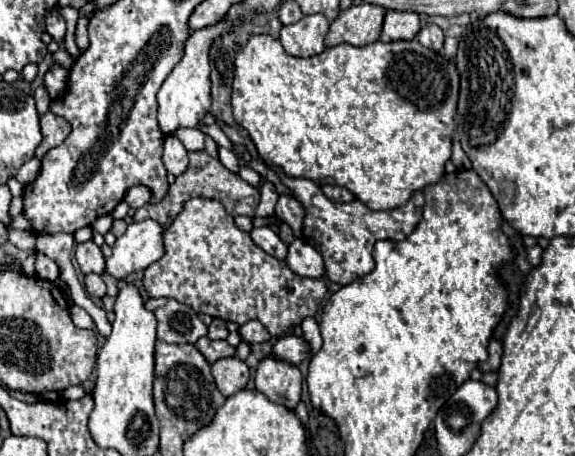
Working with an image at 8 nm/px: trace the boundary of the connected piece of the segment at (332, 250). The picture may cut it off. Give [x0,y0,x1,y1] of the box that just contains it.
[269,166,425,286]

